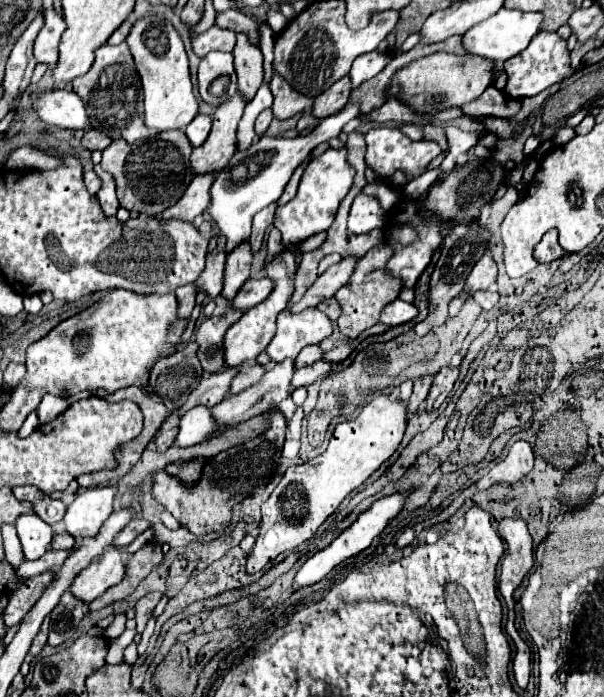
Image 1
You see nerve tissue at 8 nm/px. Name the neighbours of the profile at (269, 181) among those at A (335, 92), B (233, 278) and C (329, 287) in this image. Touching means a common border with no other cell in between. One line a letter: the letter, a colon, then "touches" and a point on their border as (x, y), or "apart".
A: touches (335, 112)
B: touches (237, 244)
C: apart

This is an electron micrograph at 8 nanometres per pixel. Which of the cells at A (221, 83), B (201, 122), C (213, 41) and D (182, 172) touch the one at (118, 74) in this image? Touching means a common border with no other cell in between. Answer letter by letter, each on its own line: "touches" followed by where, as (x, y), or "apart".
A: apart
B: apart
C: apart
D: touches (129, 142)

